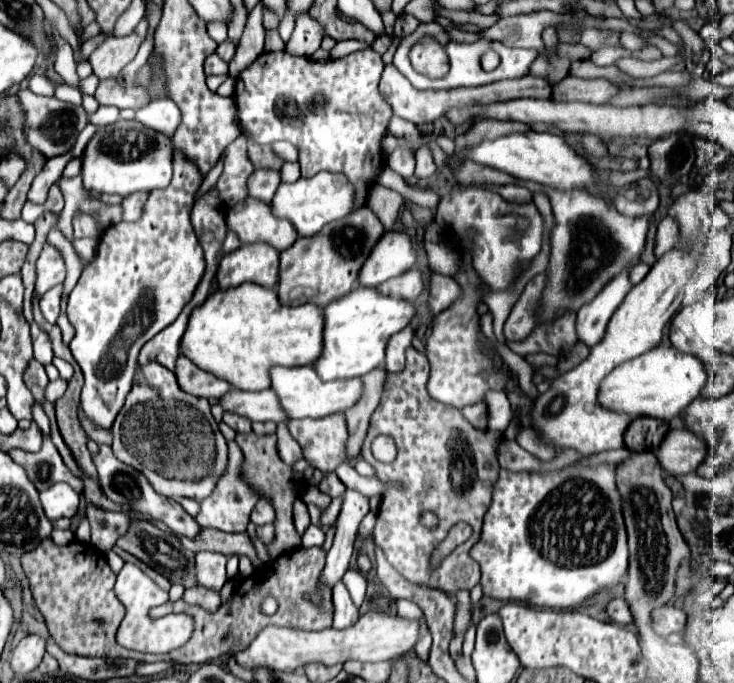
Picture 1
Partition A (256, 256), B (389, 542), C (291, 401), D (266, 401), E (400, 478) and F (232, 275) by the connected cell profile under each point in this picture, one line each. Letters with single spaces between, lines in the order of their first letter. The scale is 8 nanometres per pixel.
A F
B E
C
D

